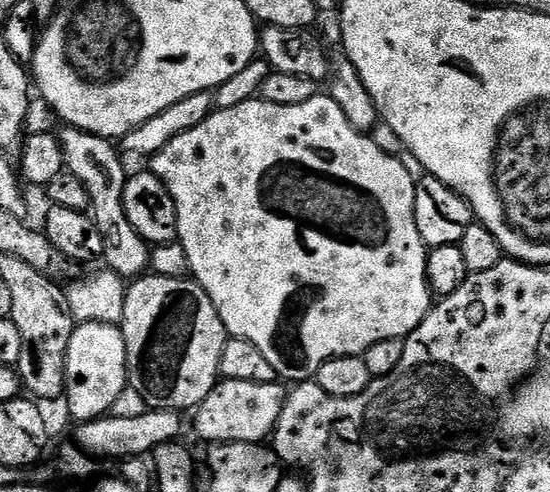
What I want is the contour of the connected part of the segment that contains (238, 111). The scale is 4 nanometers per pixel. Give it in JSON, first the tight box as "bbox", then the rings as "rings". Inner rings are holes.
{"bbox":[150,95,433,383],"rings":[[[316,95],[313,99],[309,99],[309,103],[297,103],[297,107],[281,107],[277,103],[252,99],[245,103],[237,103],[237,107],[215,109],[208,113],[204,121],[197,123],[197,127],[193,127],[191,131],[185,131],[183,135],[177,135],[172,141],[165,143],[165,147],[161,147],[161,151],[157,151],[154,157],[150,158],[150,172],[156,173],[161,179],[161,183],[165,183],[169,195],[173,195],[173,203],[177,207],[177,223],[179,224],[177,240],[185,247],[185,255],[189,259],[190,276],[199,282],[199,286],[209,295],[209,299],[213,299],[213,307],[217,307],[217,315],[224,327],[227,328],[228,334],[231,337],[240,337],[253,343],[253,347],[257,347],[257,351],[261,351],[261,355],[265,355],[265,359],[275,368],[276,374],[280,378],[288,377],[288,382],[298,383],[314,378],[317,370],[334,357],[357,357],[362,355],[373,343],[381,343],[385,339],[405,339],[422,323],[425,315],[431,310],[433,294],[428,286],[426,273],[429,249],[423,244],[415,223],[416,178],[411,177],[409,171],[405,171],[405,167],[394,152],[392,154],[386,153],[373,138],[374,136],[357,132],[349,123],[349,119],[345,119],[341,107],[337,107],[337,103],[333,103],[333,99],[326,95]]]}

